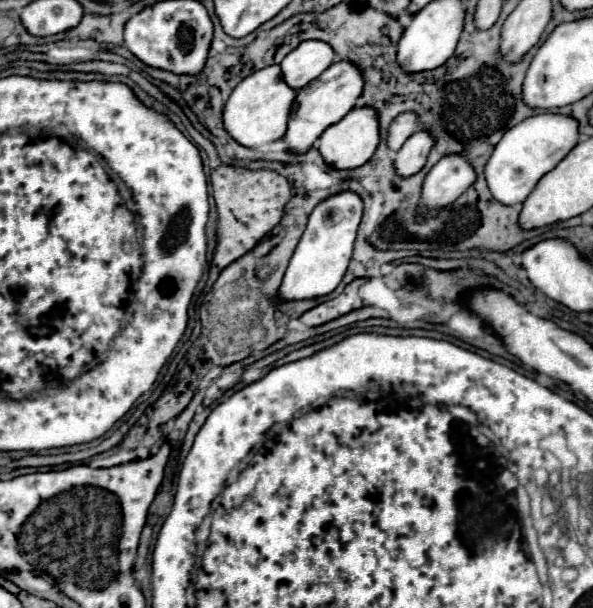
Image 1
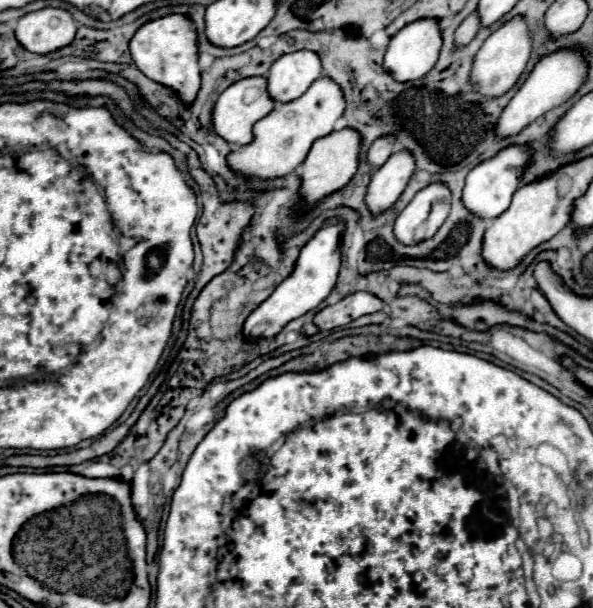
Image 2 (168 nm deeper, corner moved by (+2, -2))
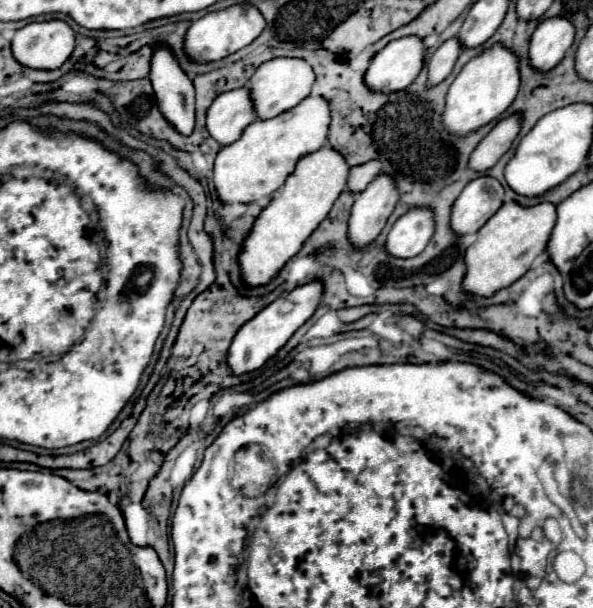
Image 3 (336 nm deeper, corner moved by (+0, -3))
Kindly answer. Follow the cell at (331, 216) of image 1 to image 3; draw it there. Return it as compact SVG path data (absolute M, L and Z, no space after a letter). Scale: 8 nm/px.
M310 282L310 284L298 286L290 294L274 300L270 306L266 306L262 312L258 312L250 322L246 322L238 330L238 334L234 336L234 340L228 348L226 362L228 362L230 372L234 376L240 376L240 374L248 374L248 372L262 368L292 338L292 334L314 314L320 298L322 298L322 284Z

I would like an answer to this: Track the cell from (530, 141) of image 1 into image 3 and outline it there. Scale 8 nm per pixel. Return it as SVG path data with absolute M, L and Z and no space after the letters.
M490 176L472 180L456 198L450 216L450 228L456 236L478 232L502 206L504 188Z

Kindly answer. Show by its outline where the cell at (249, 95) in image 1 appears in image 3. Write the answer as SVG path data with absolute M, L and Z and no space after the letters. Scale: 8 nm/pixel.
M248 88L218 94L212 106L208 108L206 118L206 128L220 146L236 142L244 128L256 120Z

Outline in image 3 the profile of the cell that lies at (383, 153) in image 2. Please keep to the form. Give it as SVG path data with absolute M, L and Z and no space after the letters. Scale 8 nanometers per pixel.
M370 160L362 166L354 166L350 168L350 174L348 174L348 182L346 182L346 190L352 192L352 194L358 194L362 192L380 172L382 164L378 160Z

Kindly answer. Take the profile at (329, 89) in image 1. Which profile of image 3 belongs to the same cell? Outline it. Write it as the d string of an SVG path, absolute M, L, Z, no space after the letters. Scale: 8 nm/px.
M308 96L298 106L270 120L252 122L242 136L224 146L214 160L214 188L222 204L250 204L272 196L294 172L296 162L326 144L330 124L328 102Z

